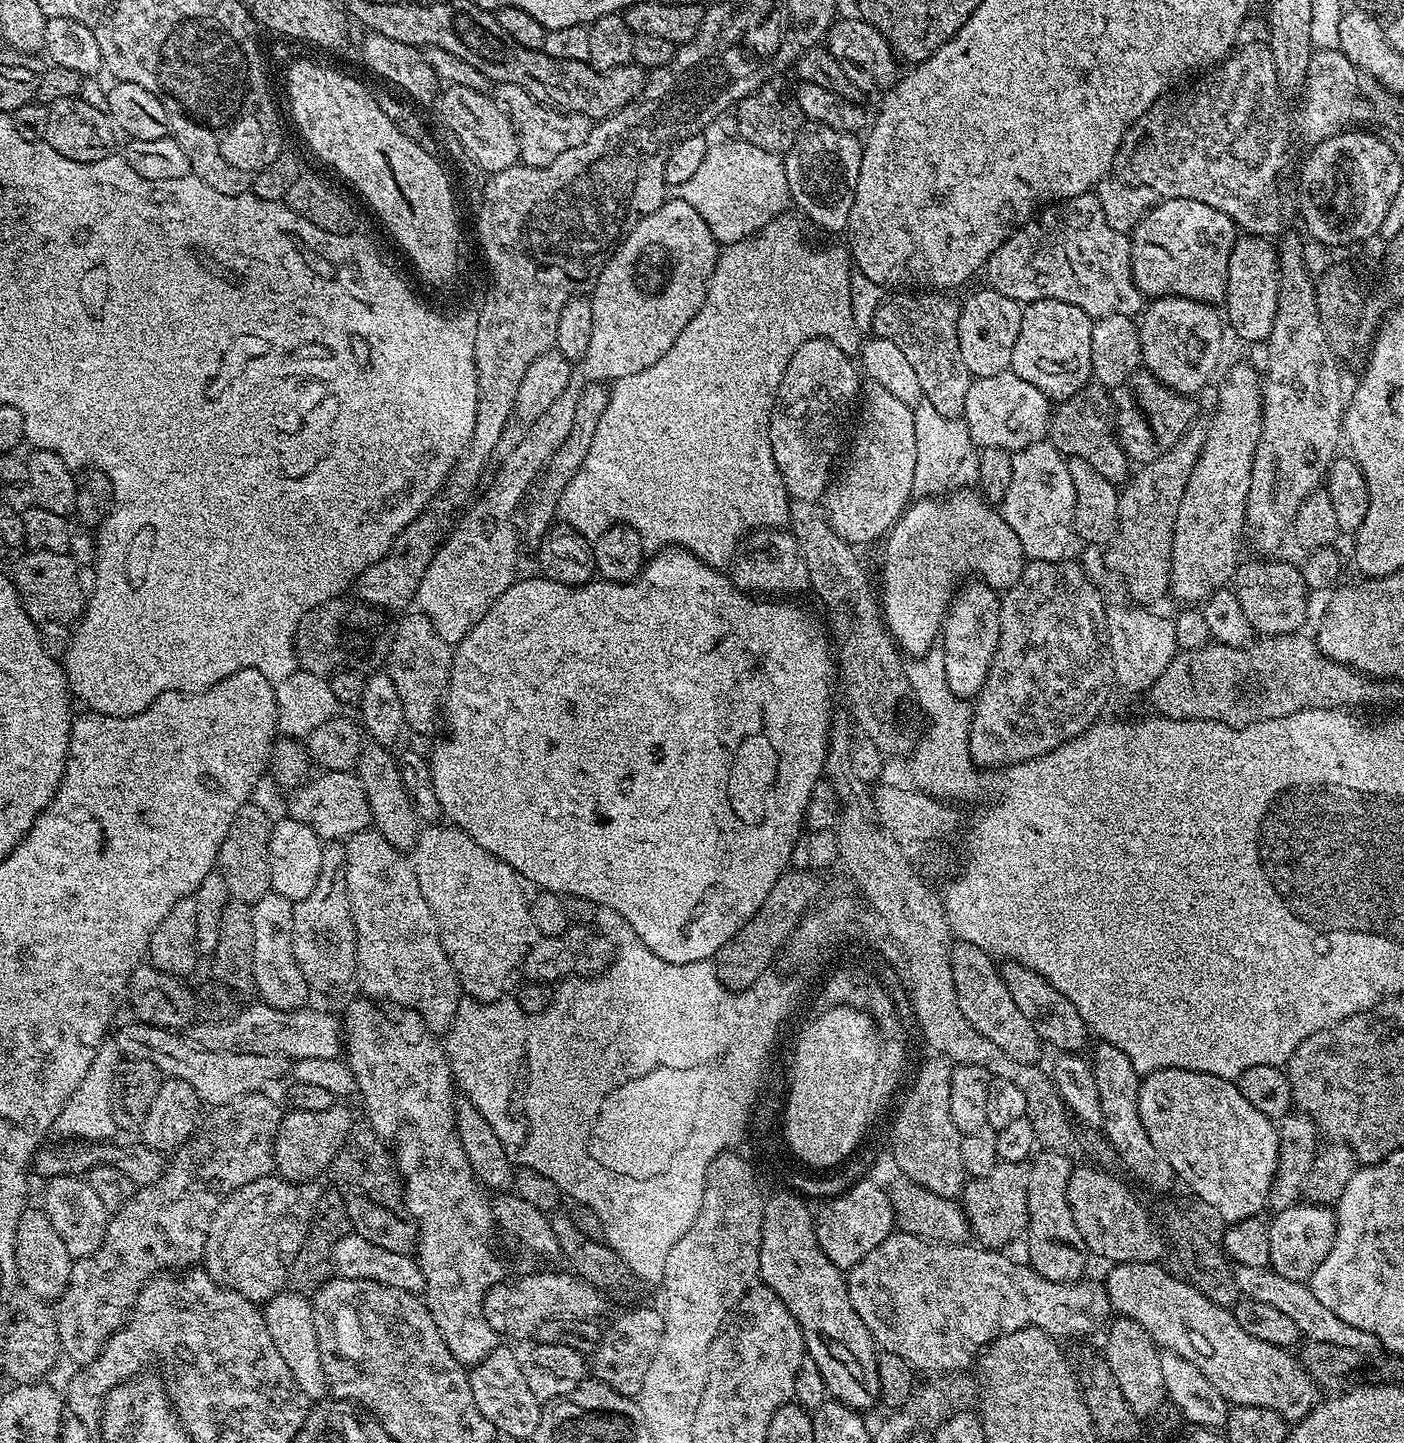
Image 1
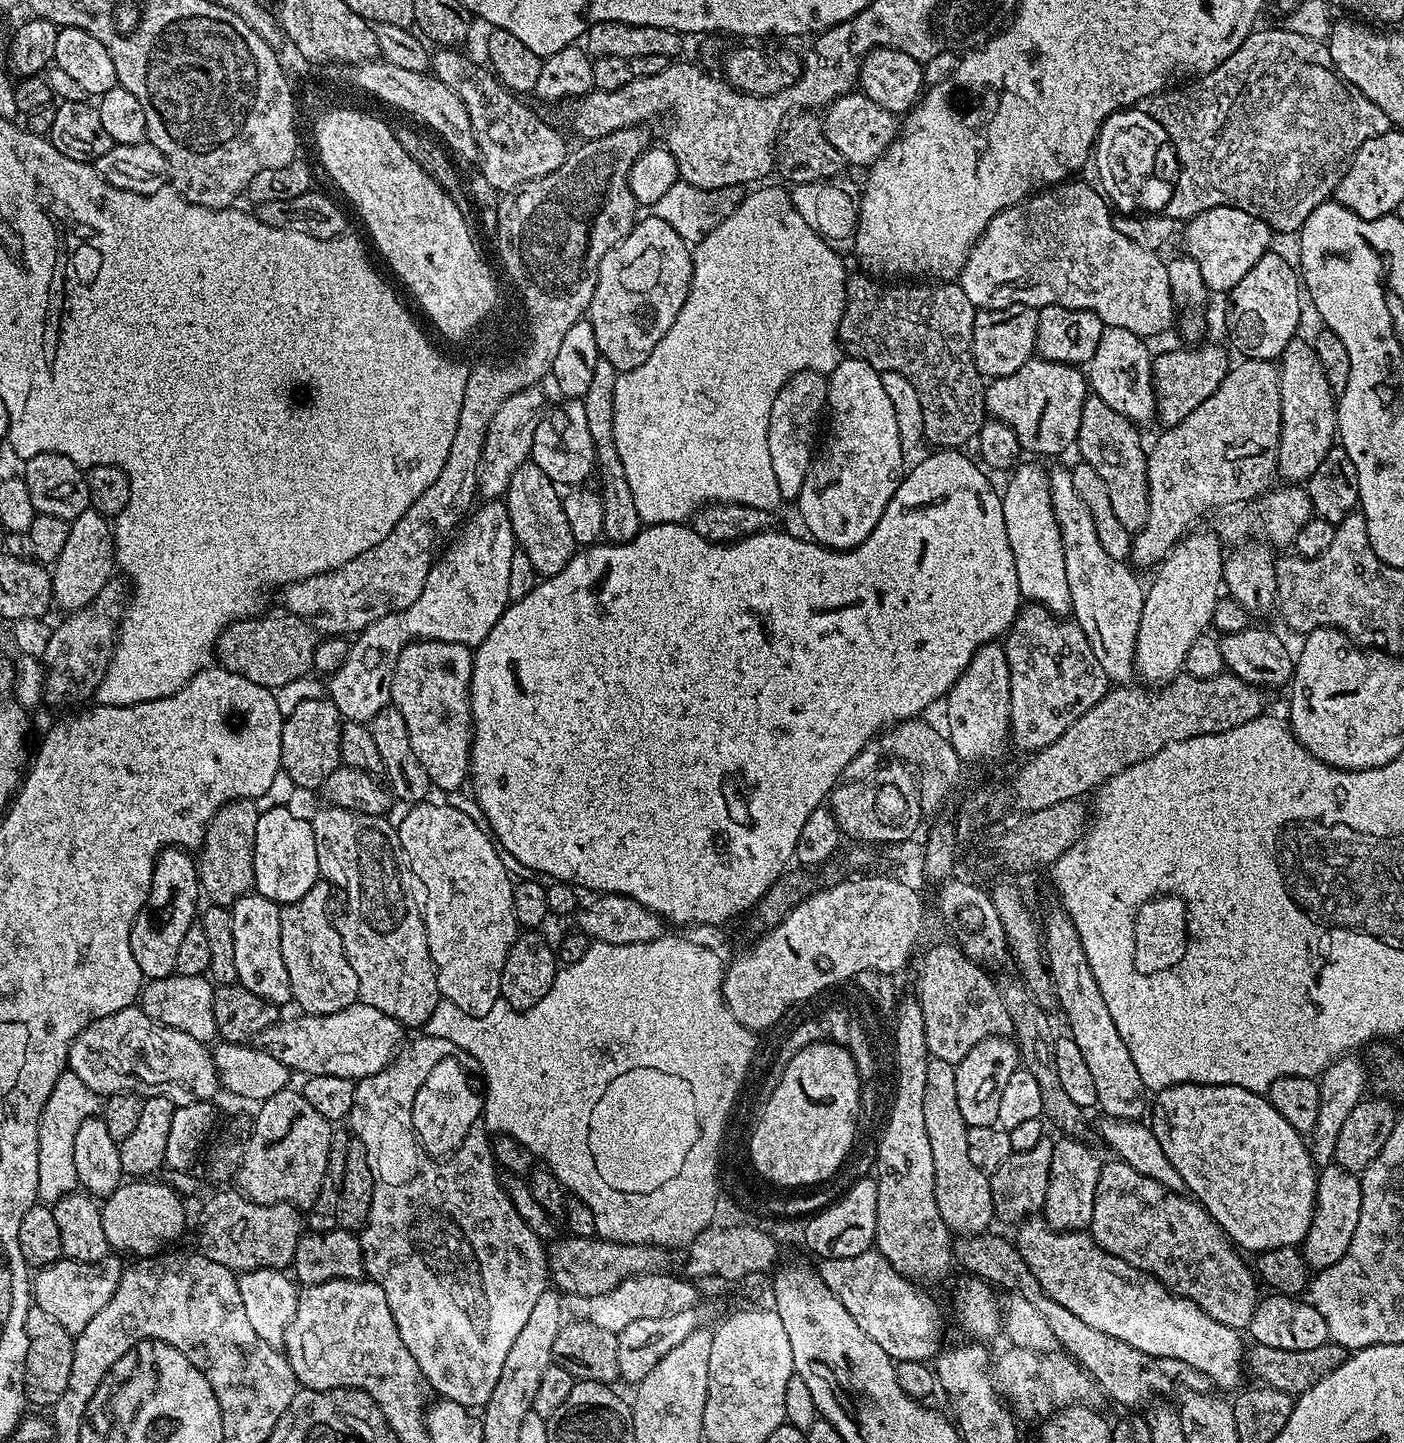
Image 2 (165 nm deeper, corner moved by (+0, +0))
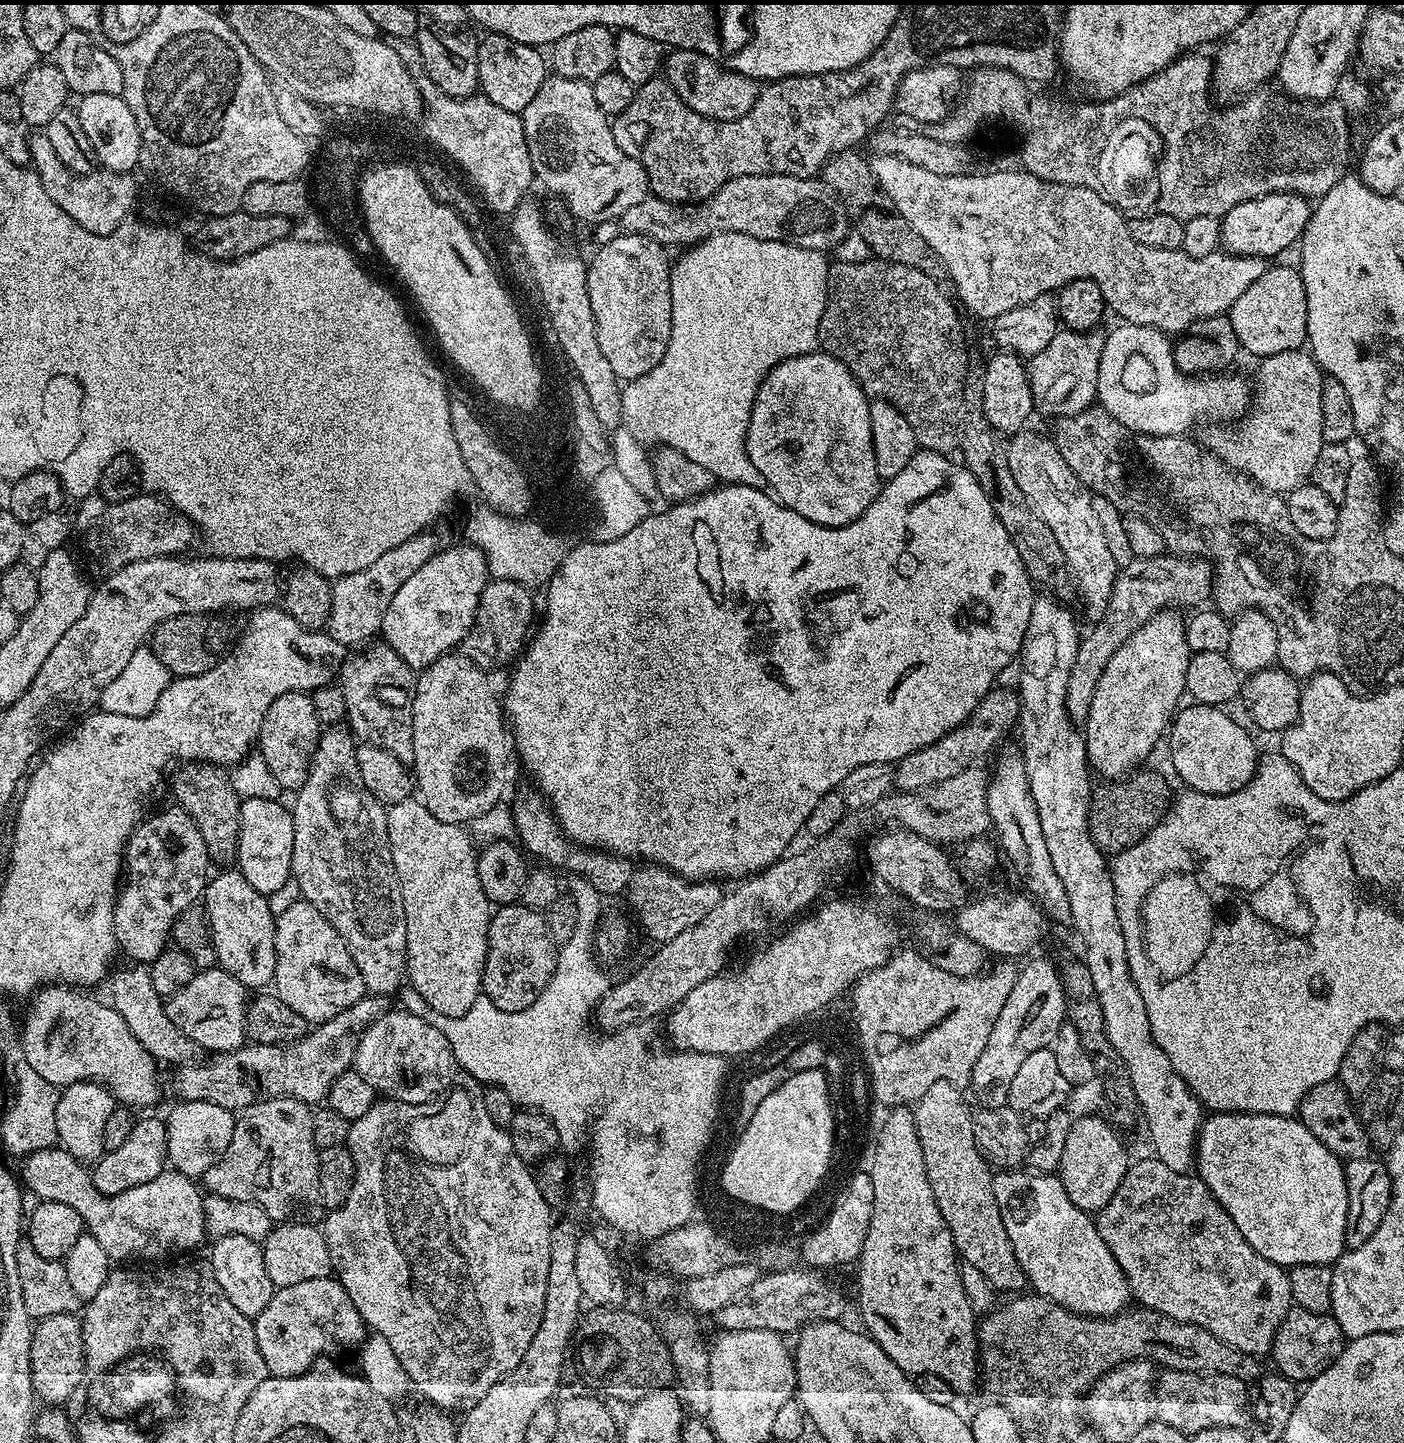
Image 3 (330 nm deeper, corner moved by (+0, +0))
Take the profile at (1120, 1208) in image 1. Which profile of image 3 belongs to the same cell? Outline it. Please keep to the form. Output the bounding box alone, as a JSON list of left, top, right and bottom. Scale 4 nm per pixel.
[1094,1158,1294,1358]

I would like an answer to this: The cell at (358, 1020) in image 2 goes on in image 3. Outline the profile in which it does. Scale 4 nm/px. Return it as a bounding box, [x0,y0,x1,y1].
[354,1010,457,1104]

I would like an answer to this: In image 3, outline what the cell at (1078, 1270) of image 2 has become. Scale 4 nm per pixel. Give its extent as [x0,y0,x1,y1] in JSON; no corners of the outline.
[992,1170,1133,1316]

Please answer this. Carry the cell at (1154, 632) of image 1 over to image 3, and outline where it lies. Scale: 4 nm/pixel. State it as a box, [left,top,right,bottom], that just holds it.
[1006,431,1118,622]

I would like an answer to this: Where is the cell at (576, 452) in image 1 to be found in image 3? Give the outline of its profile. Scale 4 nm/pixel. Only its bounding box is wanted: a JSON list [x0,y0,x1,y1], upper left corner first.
[462,579,538,670]

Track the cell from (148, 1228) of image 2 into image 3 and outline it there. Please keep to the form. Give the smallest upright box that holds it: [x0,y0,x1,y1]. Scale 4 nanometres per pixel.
[22,1146,205,1262]

